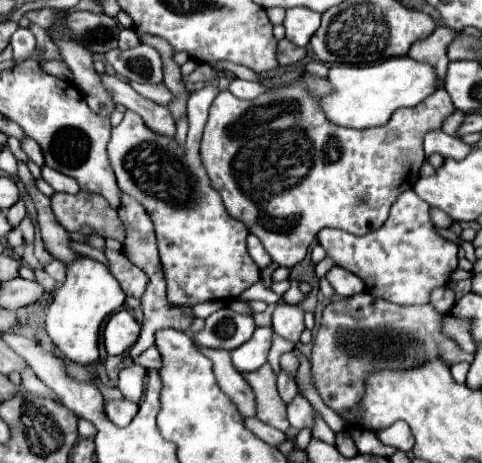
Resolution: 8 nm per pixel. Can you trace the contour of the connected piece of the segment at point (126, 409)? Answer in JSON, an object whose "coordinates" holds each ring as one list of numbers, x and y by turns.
{"coordinates":[[118,399,118,401,106,403,106,415,118,427,126,427,134,419,136,413,138,413,138,403,134,403,134,401]]}

